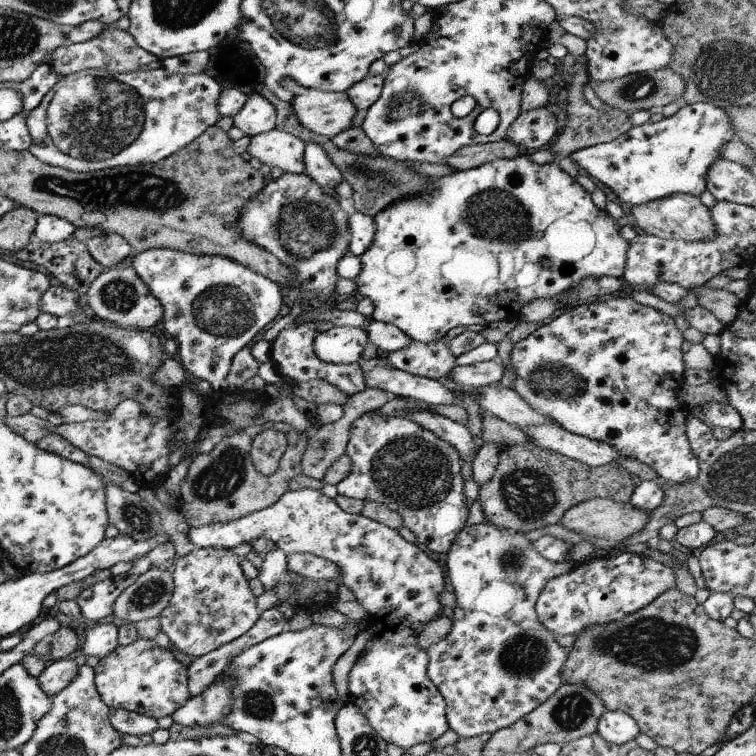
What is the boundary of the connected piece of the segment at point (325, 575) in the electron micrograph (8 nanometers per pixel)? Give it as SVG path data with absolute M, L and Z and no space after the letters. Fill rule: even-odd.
M308 553L287 555L286 570L315 581L335 581L339 578L335 564Z

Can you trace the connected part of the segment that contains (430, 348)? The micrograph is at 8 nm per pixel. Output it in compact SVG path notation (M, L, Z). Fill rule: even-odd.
M457 328L452 329L443 339L429 345L412 340L406 348L386 354L383 358L392 368L399 371L430 380L444 380L456 366L448 344L453 336L457 336L457 332Z

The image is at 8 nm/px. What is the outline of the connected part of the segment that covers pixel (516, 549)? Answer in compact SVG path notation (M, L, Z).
M485 521L464 526L446 553L443 572L453 590L455 608L447 636L425 651L428 659L426 676L443 698L448 728L458 738L477 737L509 727L562 686L560 671L568 651L561 648L554 635L539 623L534 605L547 580L567 573L577 563L543 559L532 550L531 543L519 532L508 534Z

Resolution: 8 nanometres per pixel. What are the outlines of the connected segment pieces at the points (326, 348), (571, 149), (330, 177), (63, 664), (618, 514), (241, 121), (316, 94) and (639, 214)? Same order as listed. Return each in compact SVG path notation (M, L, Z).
M340 325L321 328L312 348L322 362L350 364L361 360L360 355L367 344L368 337L363 329Z
M584 54L575 58L572 70L573 76L571 78L571 82L569 83L565 98L565 104L567 105L565 110L567 122L565 122L565 126L563 126L561 134L555 136L552 142L549 143L550 148L548 150L551 151L555 161L569 157L572 153L575 153L580 149L591 147L600 143L610 142L633 127L627 121L628 116L626 112L616 109L608 109L606 112L599 113L584 100L582 89L589 80Z
M308 141L303 144L302 154L304 174L321 186L325 193L337 197L334 189L343 181L337 168L329 161L327 154L318 143Z
M71 658L57 659L47 662L46 668L39 674L36 682L42 688L43 693L49 697L57 695L72 679L75 679L77 664Z
M593 498L569 508L560 519L559 524L581 536L623 541L641 531L650 518L650 512L633 507L629 502L617 503L604 498Z
M259 93L249 95L242 110L231 118L233 126L249 138L276 129L276 111Z
M299 90L292 96L292 110L297 121L311 133L331 139L353 127L357 109L343 93Z
M676 193L648 204L627 208L627 210L633 215L635 224L643 232L659 239L683 240L695 243L712 240L716 236L714 220L711 219L709 209L701 204L699 197Z

